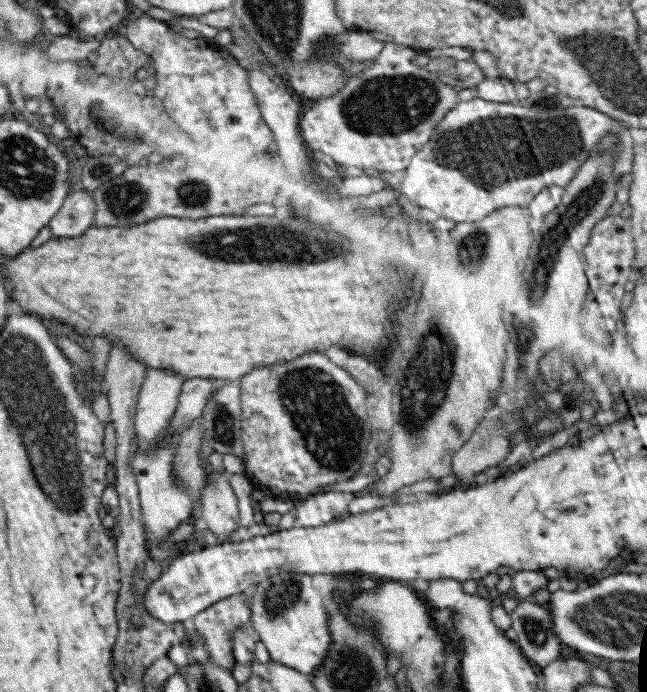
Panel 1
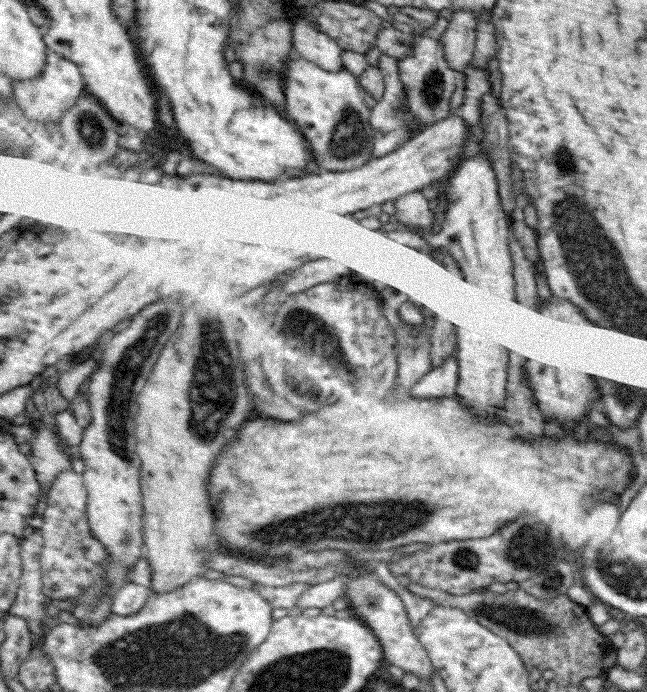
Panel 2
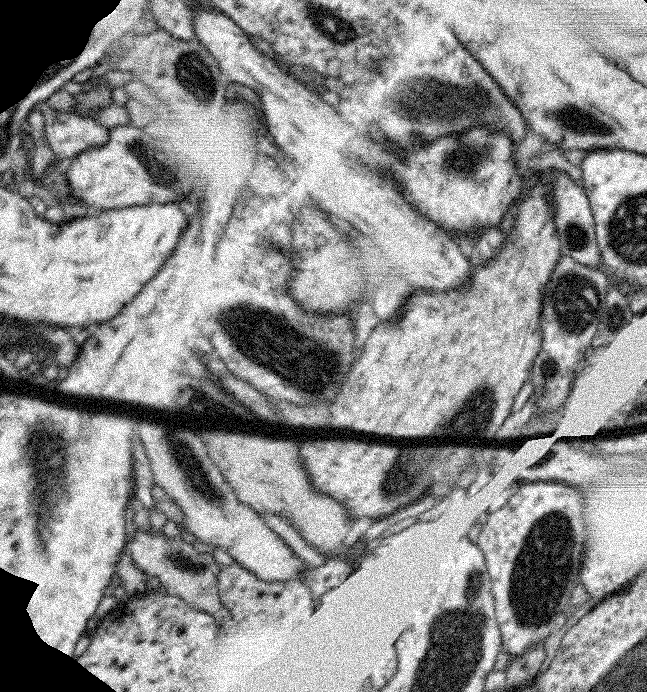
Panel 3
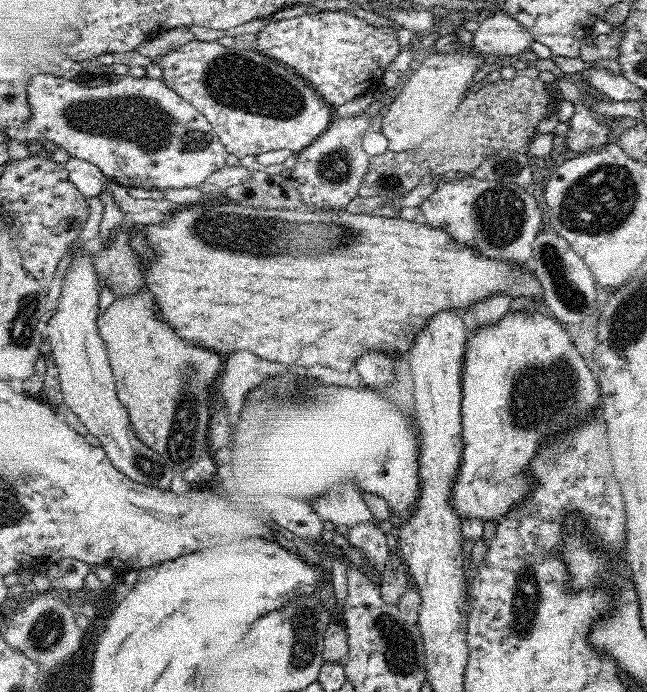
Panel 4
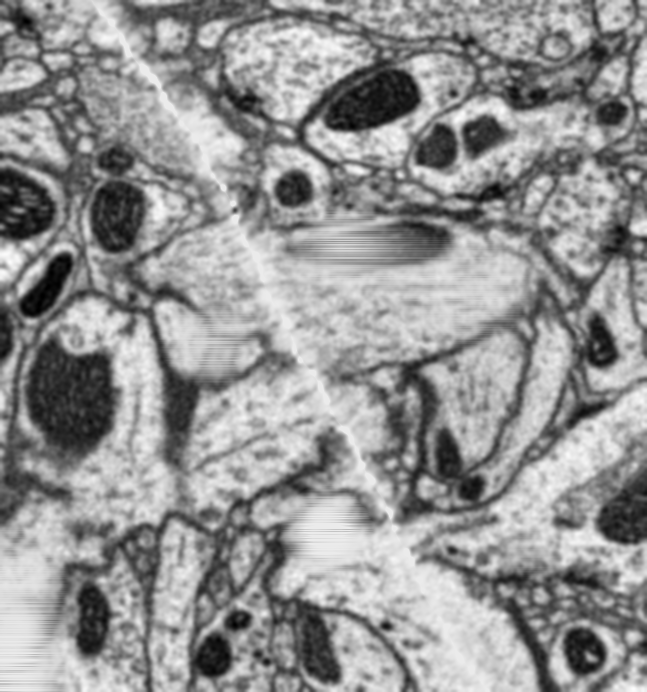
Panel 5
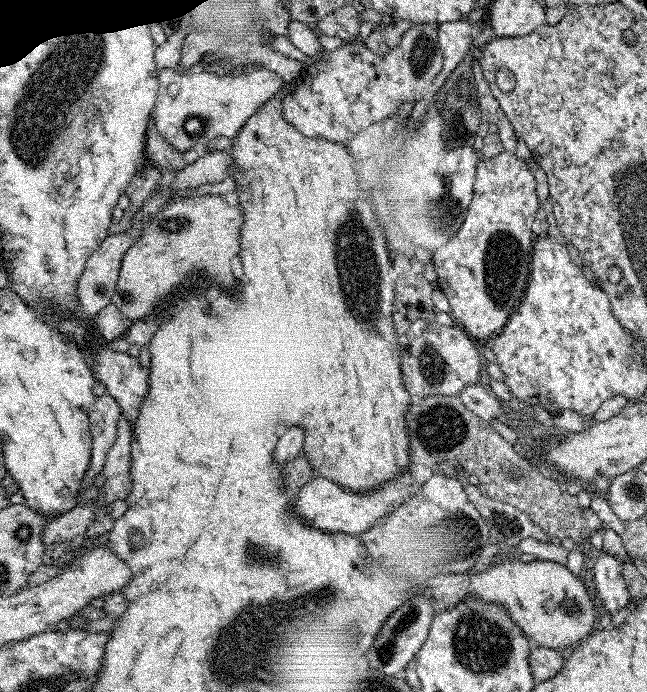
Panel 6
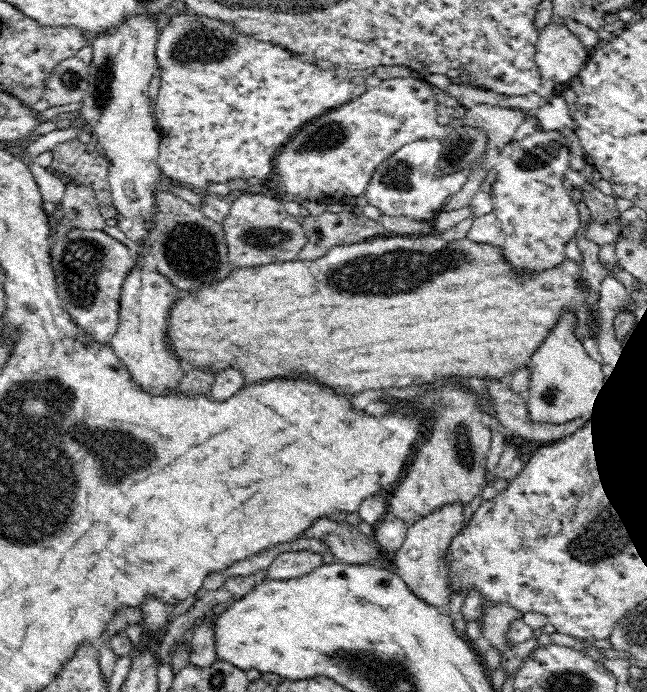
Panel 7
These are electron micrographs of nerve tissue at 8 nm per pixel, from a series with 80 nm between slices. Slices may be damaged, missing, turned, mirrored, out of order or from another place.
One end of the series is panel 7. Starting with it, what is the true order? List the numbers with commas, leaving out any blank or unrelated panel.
7, 6, 5, 4, 3, 2, 1

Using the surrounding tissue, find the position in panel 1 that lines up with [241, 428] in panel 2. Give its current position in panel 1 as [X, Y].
[396, 351]

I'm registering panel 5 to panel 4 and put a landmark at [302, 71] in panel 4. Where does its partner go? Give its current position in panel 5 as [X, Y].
[323, 86]

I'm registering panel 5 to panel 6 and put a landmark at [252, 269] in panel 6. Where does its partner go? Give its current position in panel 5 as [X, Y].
[444, 341]

